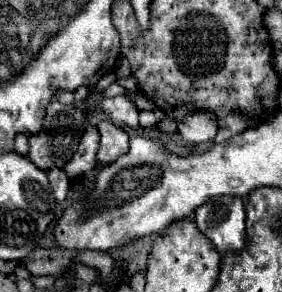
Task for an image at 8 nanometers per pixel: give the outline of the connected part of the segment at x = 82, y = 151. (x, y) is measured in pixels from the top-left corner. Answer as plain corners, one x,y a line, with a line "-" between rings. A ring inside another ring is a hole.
88,125
84,137
80,139
74,157
64,165
64,171
66,171
66,175
70,179
82,177
82,175
90,173
96,167
96,149
98,149
98,143
100,143
98,131

